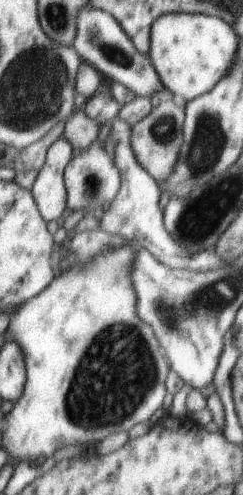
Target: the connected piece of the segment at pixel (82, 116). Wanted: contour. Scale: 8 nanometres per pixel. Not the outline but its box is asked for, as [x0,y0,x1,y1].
[64,107,99,150]

